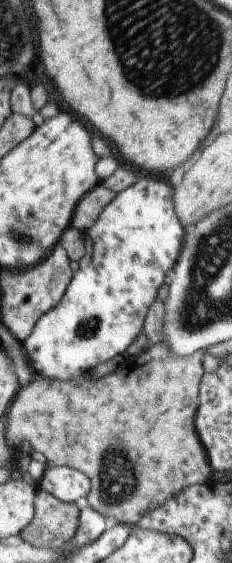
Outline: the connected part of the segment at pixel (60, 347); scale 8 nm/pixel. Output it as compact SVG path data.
M144 177L144 179L134 182L128 189L117 193L116 197L100 211L100 215L98 215L98 219L96 219L94 225L84 233L85 253L78 261L79 268L72 274L72 281L70 281L61 303L53 309L50 309L50 312L47 312L41 319L38 319L37 325L34 327L32 333L30 333L30 336L22 343L22 349L25 351L26 358L34 363L35 373L44 376L48 380L79 381L85 372L97 367L97 365L101 363L110 361L117 355L122 355L143 329L150 305L156 300L158 289L160 289L160 285L162 285L162 281L164 281L164 277L166 277L166 271L174 267L174 263L176 263L176 259L178 259L178 255L180 255L184 238L185 229L180 225L180 221L178 221L178 217L176 217L171 185L168 185L167 182L164 183L162 180L156 181L156 179Z

